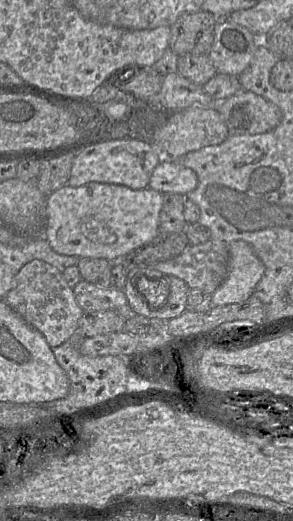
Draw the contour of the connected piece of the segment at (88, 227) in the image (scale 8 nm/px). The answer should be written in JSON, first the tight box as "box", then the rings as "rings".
{"box":[43,182,163,262],"rings":[[[90,182],[80,187],[65,185],[46,198],[47,217],[43,236],[58,254],[118,262],[159,234],[163,194],[149,187],[132,190],[123,185]]]}

